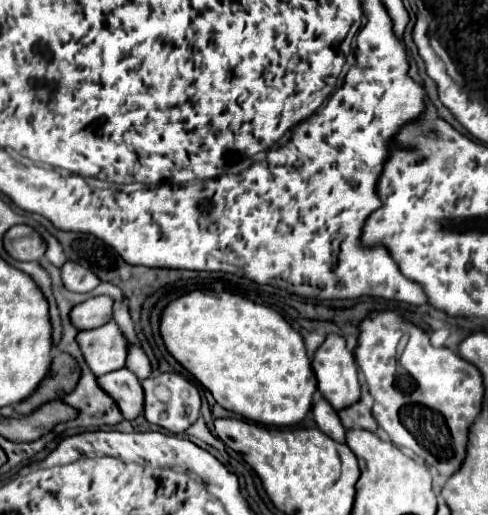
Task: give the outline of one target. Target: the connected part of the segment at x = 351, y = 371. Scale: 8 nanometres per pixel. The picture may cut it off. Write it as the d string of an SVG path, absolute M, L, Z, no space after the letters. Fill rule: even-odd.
M328 335L312 359L312 369L318 379L318 391L336 411L360 401L358 367L344 337Z

